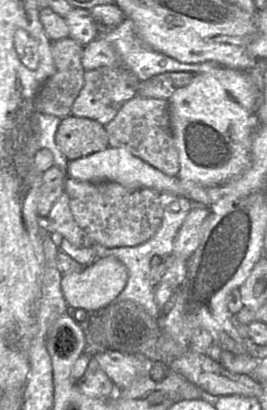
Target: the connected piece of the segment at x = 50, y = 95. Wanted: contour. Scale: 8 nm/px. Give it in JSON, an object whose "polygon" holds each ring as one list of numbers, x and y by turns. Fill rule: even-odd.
{"polygon":[[72,38,52,41,56,71,39,89,33,107,37,113,59,118,71,114,71,107,84,84,83,47]]}

